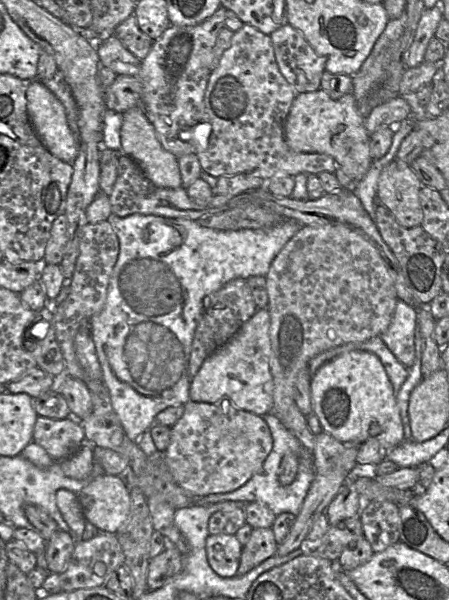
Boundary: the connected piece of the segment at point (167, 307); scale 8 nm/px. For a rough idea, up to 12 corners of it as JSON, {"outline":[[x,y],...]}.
{"outline":[[132,214],[91,334],[137,443],[190,401],[204,299],[302,225]]}

